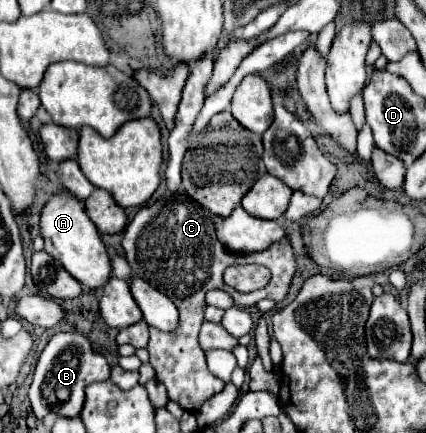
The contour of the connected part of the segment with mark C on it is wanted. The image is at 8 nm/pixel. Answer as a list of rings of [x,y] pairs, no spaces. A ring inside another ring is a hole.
[[[172,195],[160,197],[156,205],[142,207],[136,213],[132,223],[124,231],[122,247],[126,261],[132,267],[132,273],[152,283],[152,287],[168,295],[172,303],[178,307],[180,321],[174,331],[164,333],[158,329],[150,329],[150,365],[156,371],[156,379],[166,385],[170,401],[176,401],[184,411],[196,413],[204,401],[208,401],[224,389],[224,383],[208,371],[206,355],[198,345],[198,331],[202,325],[206,291],[222,289],[231,295],[236,305],[243,307],[254,306],[256,301],[266,298],[274,300],[276,304],[281,303],[287,296],[290,281],[296,271],[290,241],[282,237],[264,251],[242,255],[232,253],[218,241],[210,211],[206,211],[200,203],[194,203],[188,195]],[[238,263],[258,263],[272,271],[272,279],[264,287],[264,291],[240,293],[224,283],[222,275],[226,267]]]

